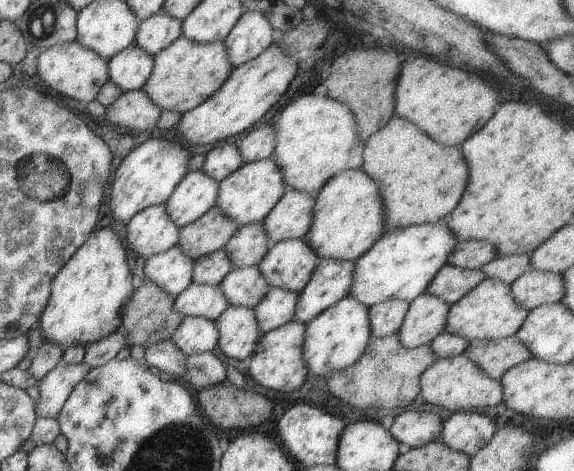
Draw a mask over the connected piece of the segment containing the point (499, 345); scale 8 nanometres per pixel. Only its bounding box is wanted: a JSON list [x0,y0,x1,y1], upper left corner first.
[464,335,532,381]

